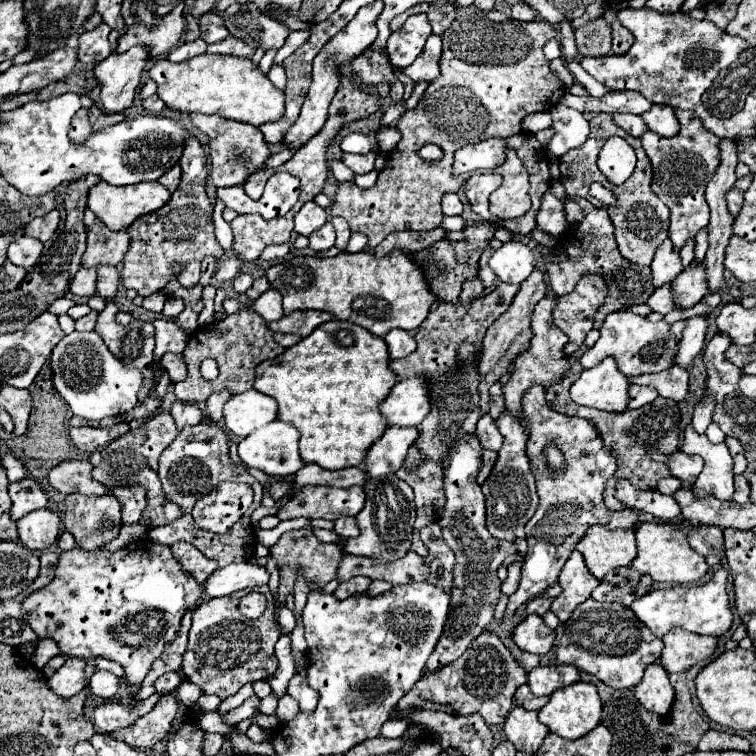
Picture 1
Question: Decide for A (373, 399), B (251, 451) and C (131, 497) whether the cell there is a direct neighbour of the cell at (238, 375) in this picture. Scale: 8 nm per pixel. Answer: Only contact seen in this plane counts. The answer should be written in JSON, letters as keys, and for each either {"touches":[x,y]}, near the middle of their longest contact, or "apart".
{"A":{"touches":[262,363]},"B":"apart","C":"apart"}

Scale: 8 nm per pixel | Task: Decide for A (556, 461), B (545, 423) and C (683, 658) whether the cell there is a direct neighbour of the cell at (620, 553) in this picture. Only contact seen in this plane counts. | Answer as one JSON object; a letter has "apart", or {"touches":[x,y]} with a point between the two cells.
{"A":"apart","B":{"touches":[603,527]},"C":"apart"}

